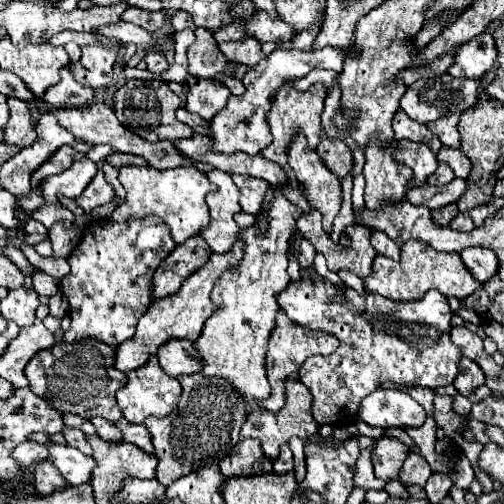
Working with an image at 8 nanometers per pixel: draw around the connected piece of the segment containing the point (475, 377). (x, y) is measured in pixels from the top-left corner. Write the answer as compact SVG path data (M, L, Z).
M461 358L461 370L459 370L459 374L457 374L455 382L453 382L457 392L461 396L469 396L483 384L485 384L483 370L477 364L473 364L469 358Z

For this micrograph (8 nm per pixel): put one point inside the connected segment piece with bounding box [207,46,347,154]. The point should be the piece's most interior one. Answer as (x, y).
(241, 126)

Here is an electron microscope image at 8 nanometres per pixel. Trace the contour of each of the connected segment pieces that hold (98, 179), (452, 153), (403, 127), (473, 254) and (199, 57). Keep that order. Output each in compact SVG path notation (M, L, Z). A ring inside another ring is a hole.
M99 170L95 174L95 178L87 184L87 188L83 190L81 196L75 198L75 202L89 214L93 208L105 204L105 202L111 202L113 200L113 188L109 182L105 182L103 178L103 172Z
M441 148L437 152L437 160L439 162L445 162L451 166L451 170L455 172L455 176L459 178L467 178L469 176L469 170L471 170L471 162L465 154L461 154L459 150L449 150L449 148Z
M401 108L397 110L397 114L393 118L393 130L395 130L395 140L407 138L413 142L425 142L435 152L441 148L441 142L437 142L437 136L433 136L433 132L425 124L411 120ZM433 138L435 138L435 142L431 142Z
M465 248L461 250L461 258L465 266L471 270L473 278L477 278L479 282L487 282L499 270L497 254L489 248Z
M197 28L195 36L197 36L195 44L187 48L189 58L187 72L199 78L215 78L223 70L227 58L217 50L217 42L207 28Z

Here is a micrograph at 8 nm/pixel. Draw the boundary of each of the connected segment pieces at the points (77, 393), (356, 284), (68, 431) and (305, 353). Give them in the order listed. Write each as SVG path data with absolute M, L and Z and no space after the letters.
M83 338L79 342L67 344L59 342L51 348L39 350L37 356L29 360L25 366L25 376L29 380L29 388L45 398L55 410L79 414L81 418L103 416L109 422L117 422L121 418L121 410L117 410L115 392L125 386L127 374L115 368L115 352L113 346Z
M341 270L339 276L341 276L343 282L345 282L349 288L353 288L357 294L363 294L363 280L361 280L359 276L355 276L355 274L347 272L347 270Z
M65 426L65 428L63 428L63 436L65 436L65 440L67 440L69 446L75 446L75 448L79 448L83 454L89 454L89 456L91 456L91 446L85 442L85 434L83 434L83 432Z
M283 310L277 312L277 324L271 332L269 338L269 346L267 346L267 378L271 384L271 396L263 402L263 406L267 410L277 412L285 402L283 402L283 390L285 390L285 380L291 372L297 372L301 368L301 364L315 354L333 354L333 350L337 350L339 340L329 334L329 332L317 332L317 330L309 330L309 328L301 328L299 324L295 324L293 320L287 318L287 314Z

